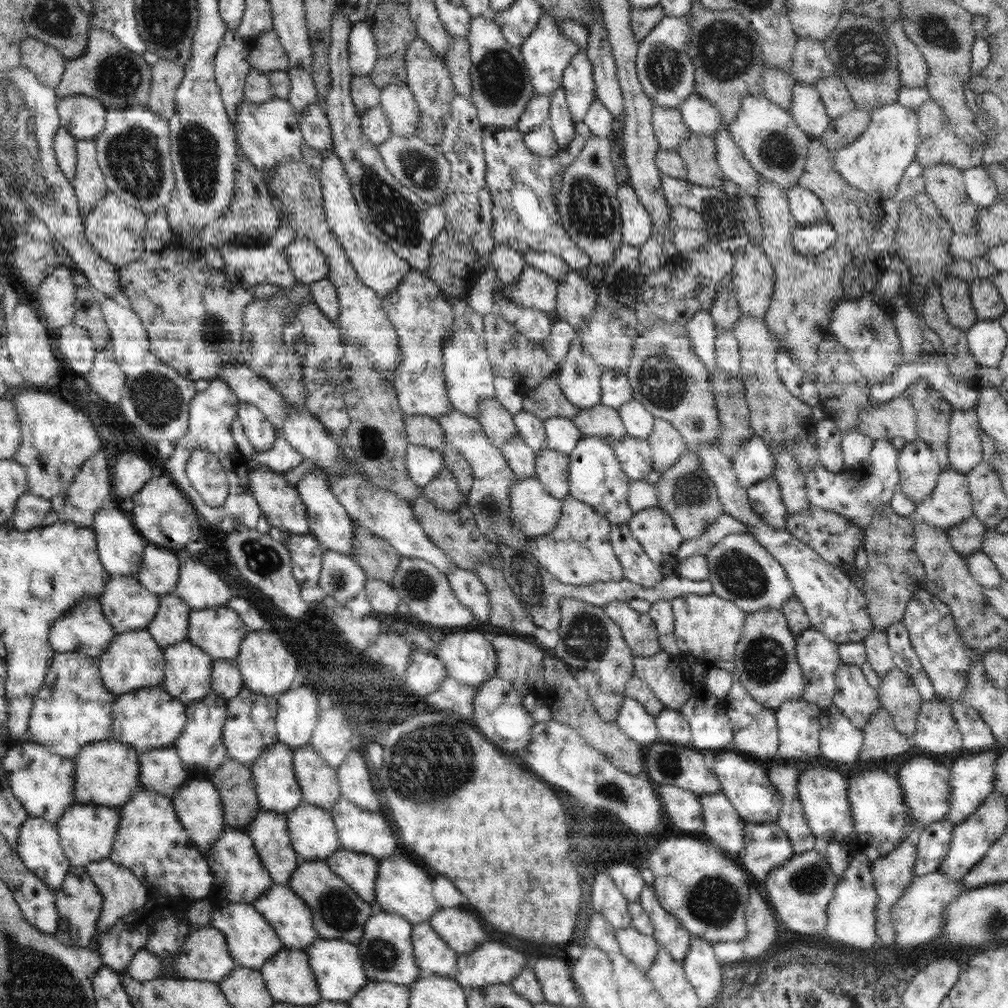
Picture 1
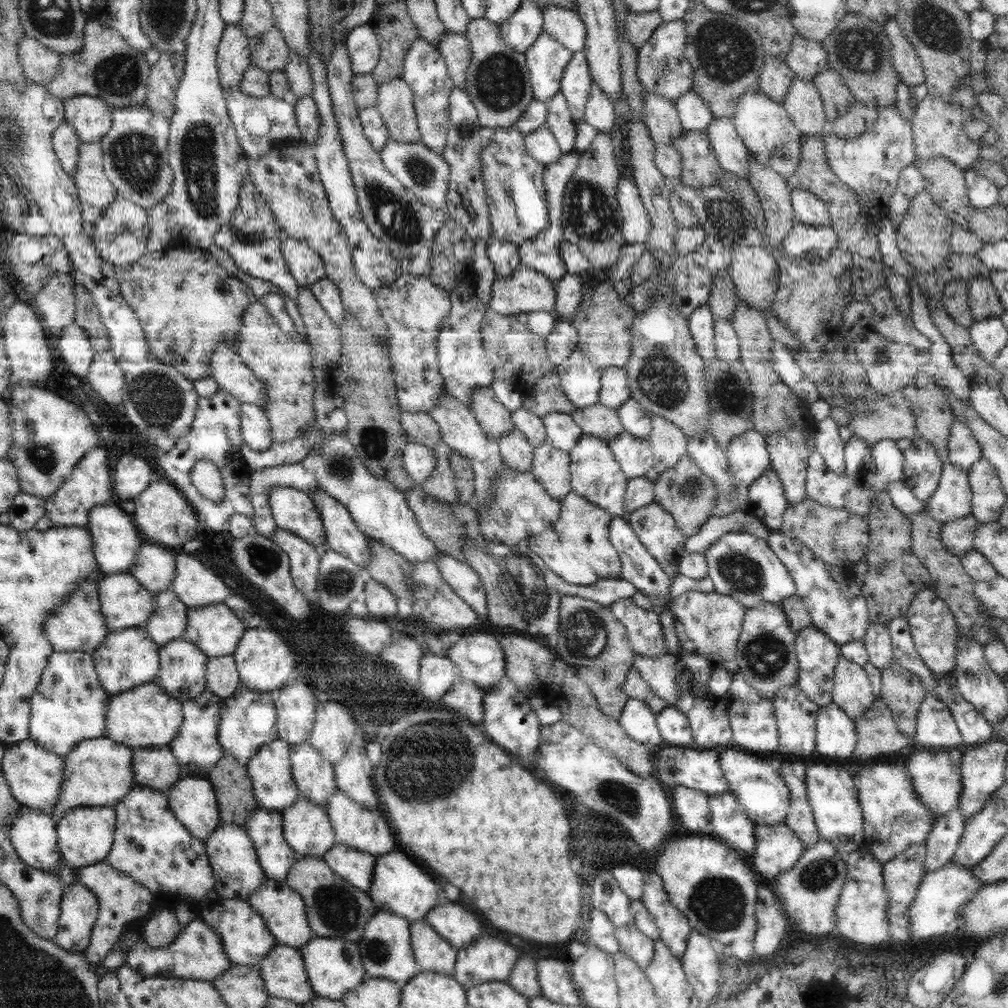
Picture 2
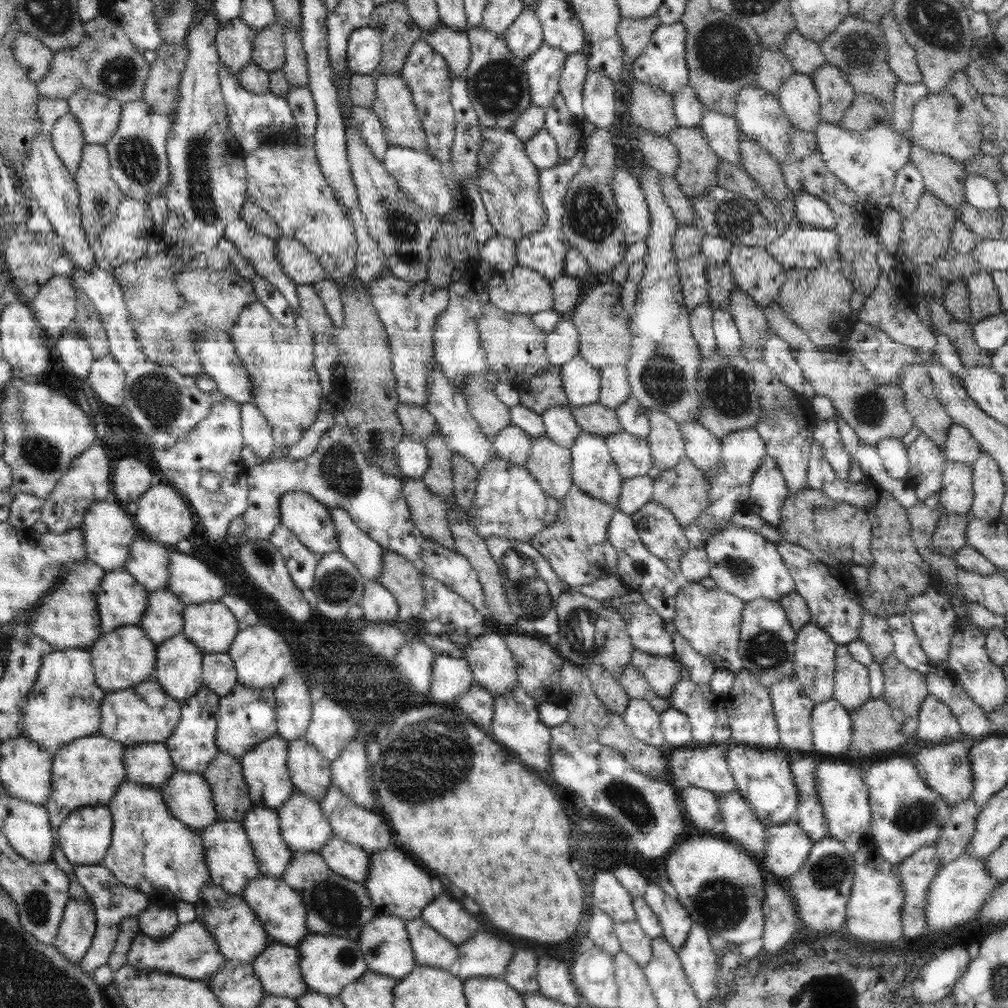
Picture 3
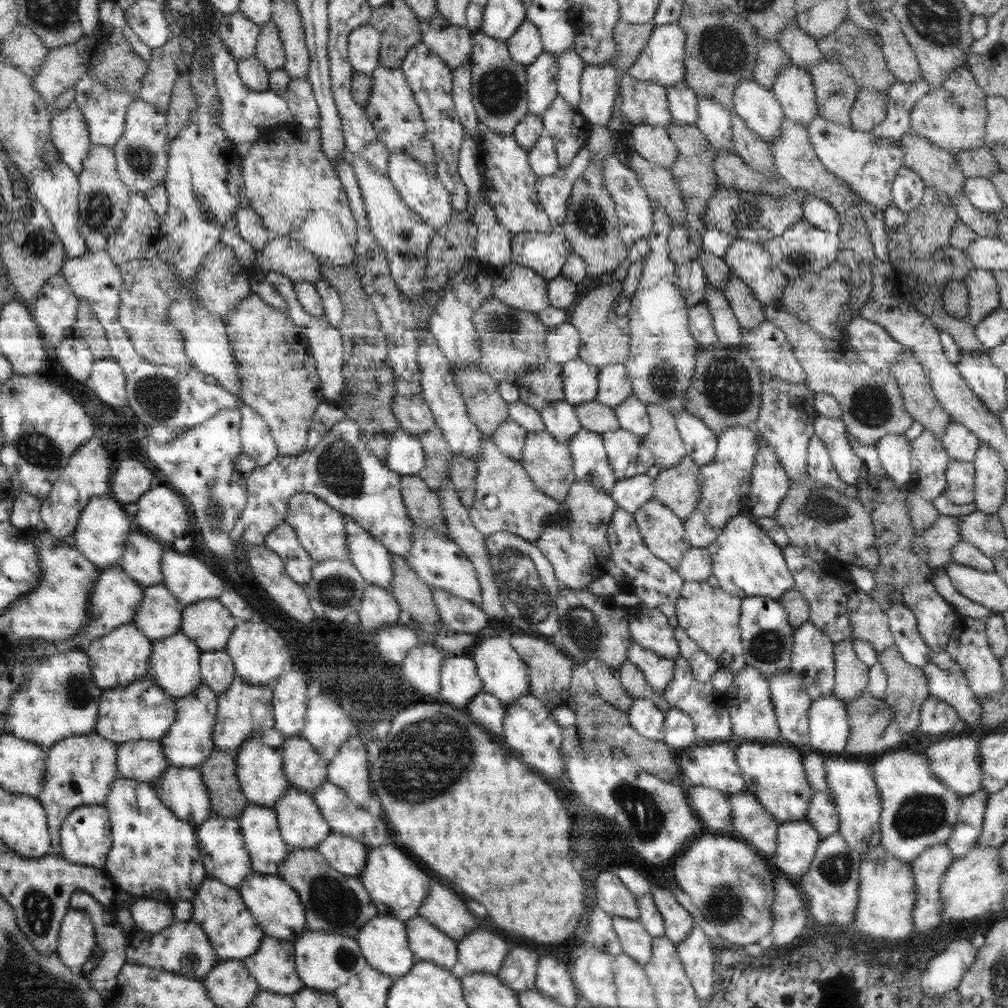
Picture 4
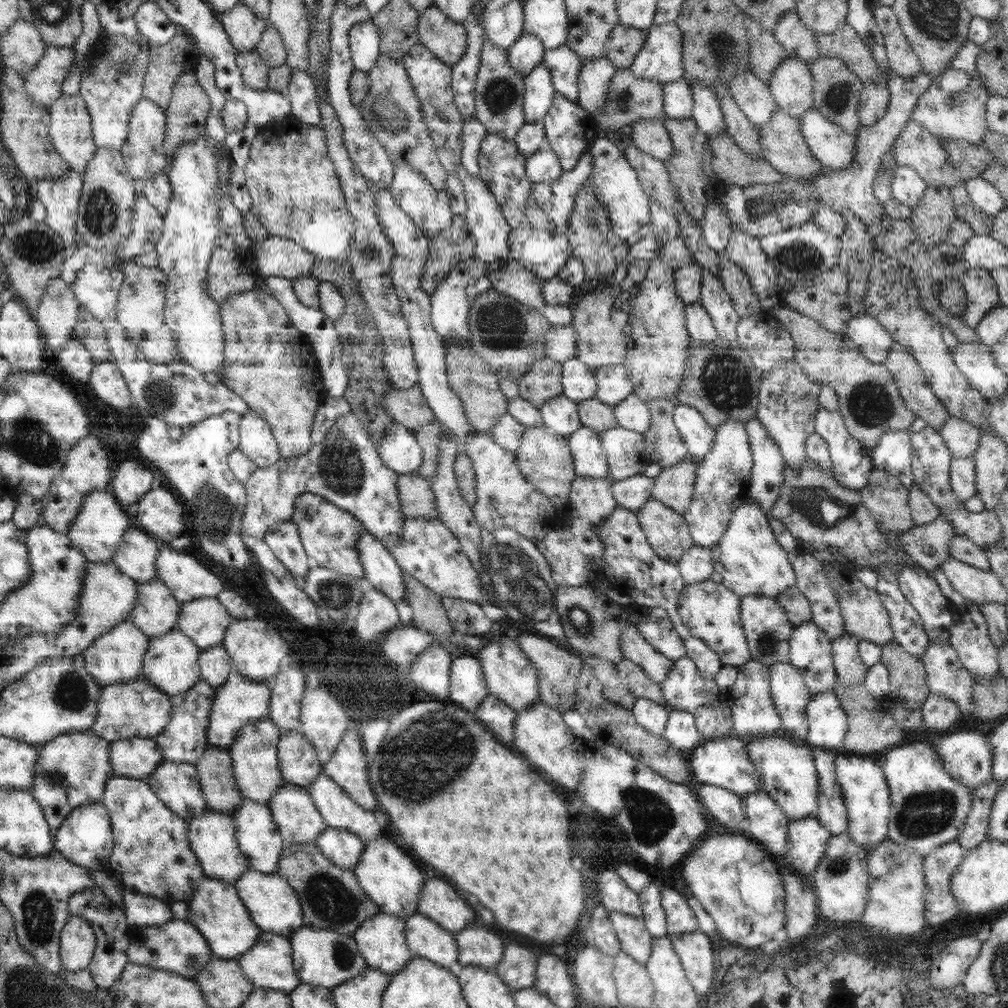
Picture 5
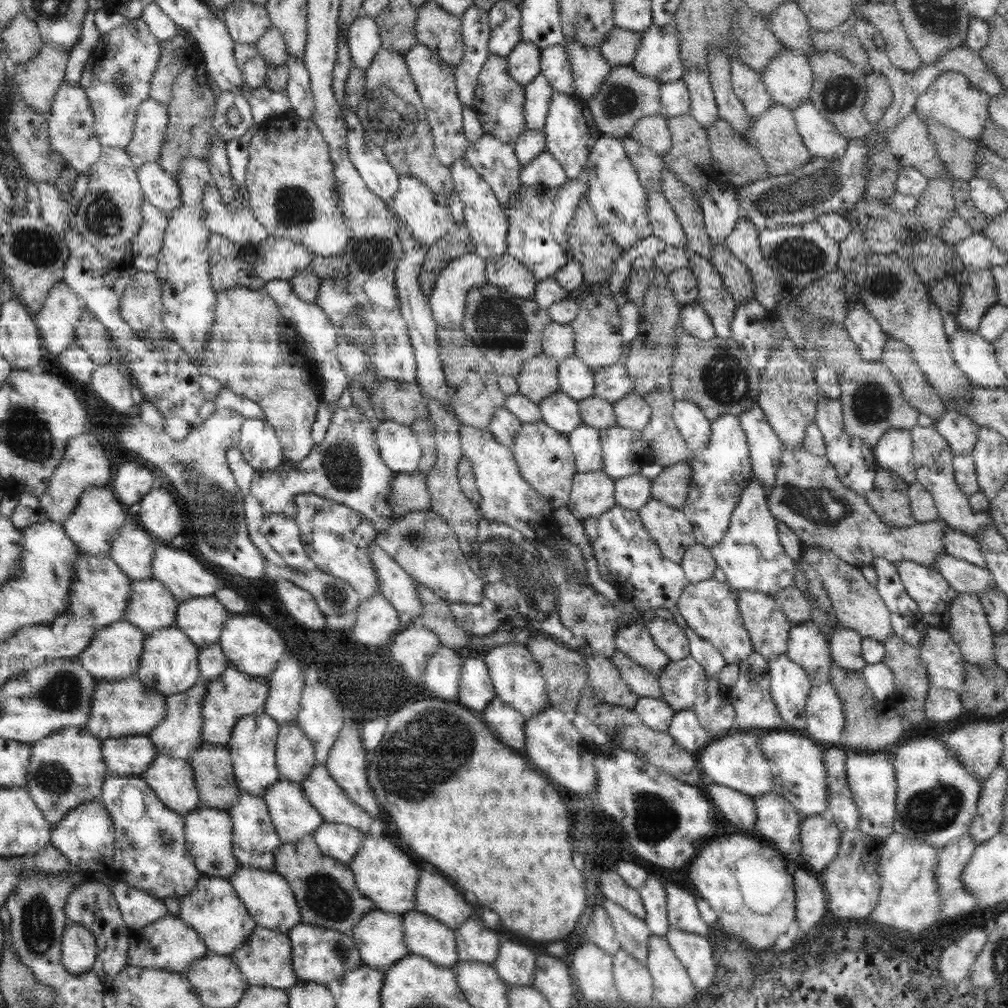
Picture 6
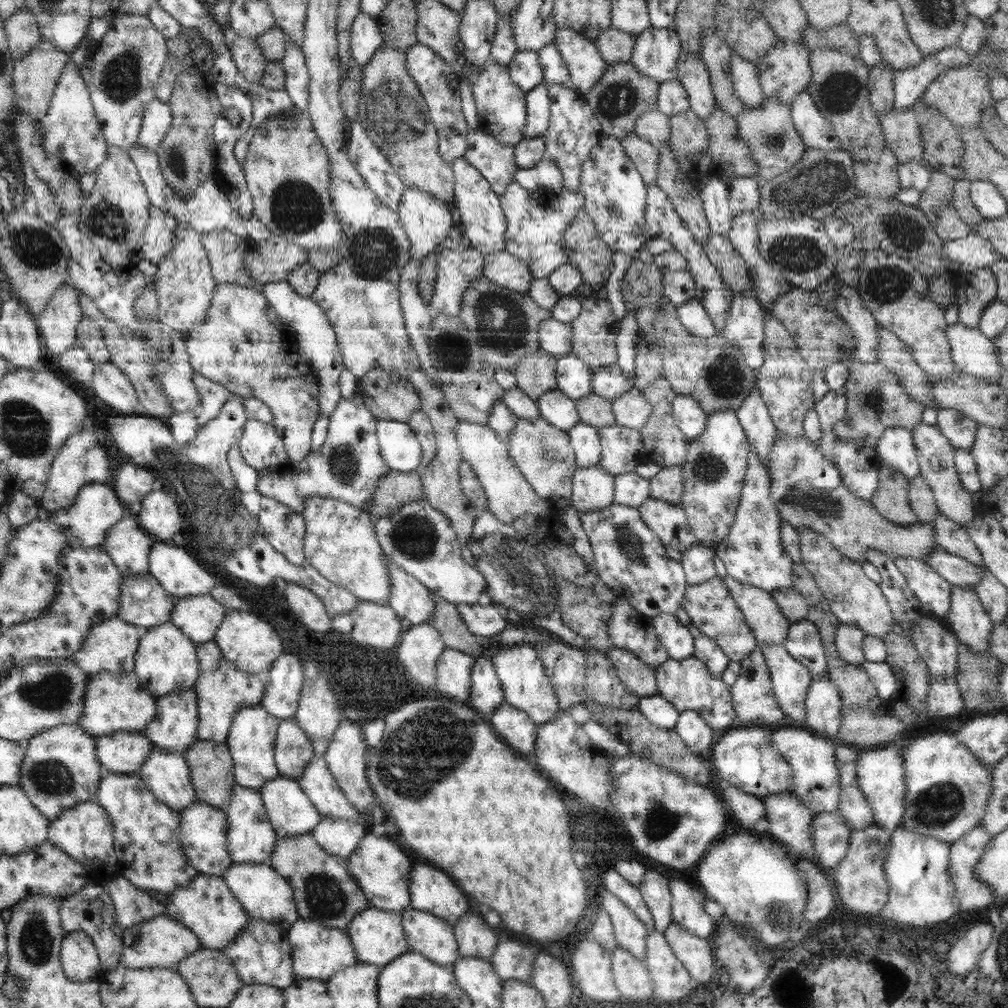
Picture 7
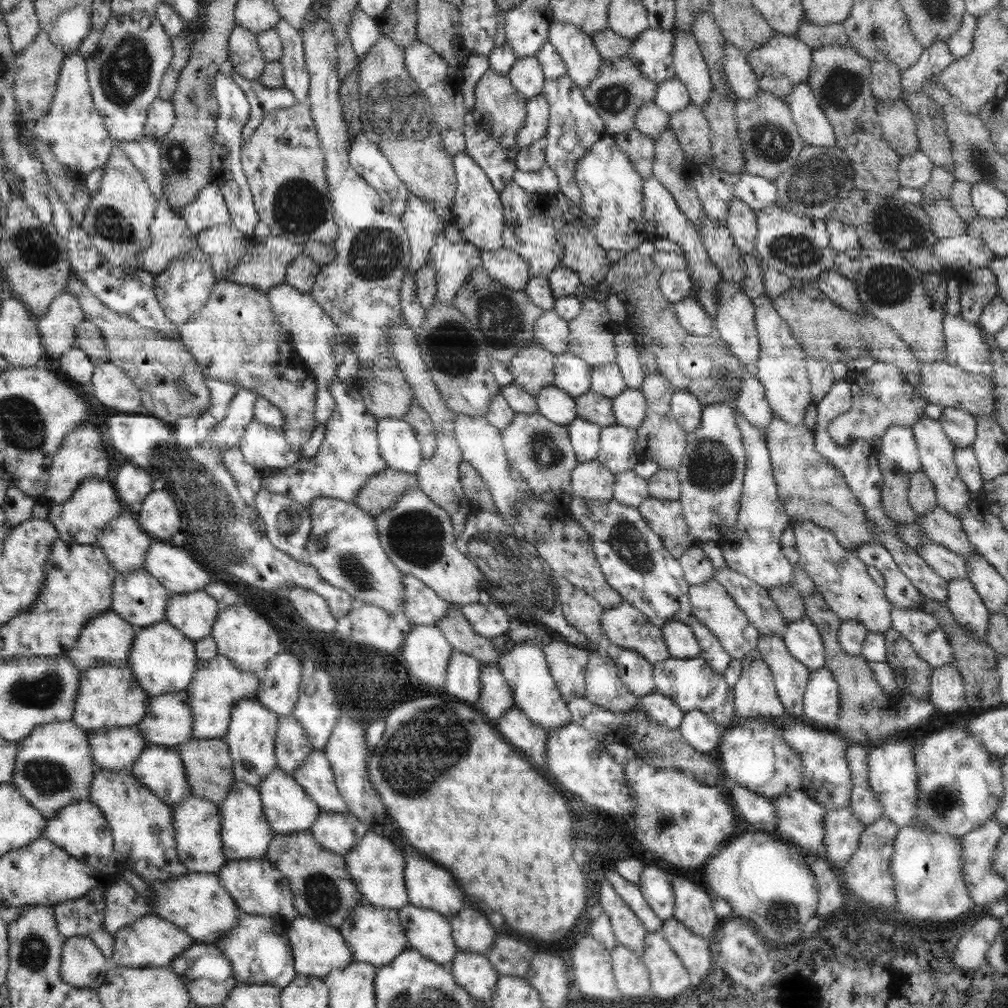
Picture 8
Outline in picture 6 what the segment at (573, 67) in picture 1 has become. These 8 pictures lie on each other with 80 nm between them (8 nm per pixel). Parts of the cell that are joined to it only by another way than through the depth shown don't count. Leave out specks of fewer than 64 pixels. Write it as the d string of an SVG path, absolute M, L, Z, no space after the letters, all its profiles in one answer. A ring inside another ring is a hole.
M564 44L541 49L540 58L541 73L553 90L574 95L574 75Z

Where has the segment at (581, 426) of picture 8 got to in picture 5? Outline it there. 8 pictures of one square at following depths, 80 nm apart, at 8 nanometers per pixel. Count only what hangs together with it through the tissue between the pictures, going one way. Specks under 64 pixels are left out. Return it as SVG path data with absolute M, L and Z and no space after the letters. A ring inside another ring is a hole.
M580 427L566 439L573 457L576 476L609 477L599 433L591 428Z

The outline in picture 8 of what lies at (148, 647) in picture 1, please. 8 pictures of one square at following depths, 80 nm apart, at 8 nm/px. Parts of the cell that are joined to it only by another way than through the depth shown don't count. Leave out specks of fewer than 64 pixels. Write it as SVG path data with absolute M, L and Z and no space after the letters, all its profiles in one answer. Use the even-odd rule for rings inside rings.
M111 609L91 618L83 627L75 646L65 652L63 656L70 659L78 670L108 662L114 666L124 668L129 664L129 654L134 642L136 627L127 620L120 618Z

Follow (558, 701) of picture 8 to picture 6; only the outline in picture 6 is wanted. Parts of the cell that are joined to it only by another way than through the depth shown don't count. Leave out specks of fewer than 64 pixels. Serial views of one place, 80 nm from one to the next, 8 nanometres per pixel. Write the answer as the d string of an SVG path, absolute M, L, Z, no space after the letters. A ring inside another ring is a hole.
M520 644L499 645L485 654L484 662L487 664L497 697L514 710L523 713L527 719L543 713L546 707L551 706L540 665L524 646Z

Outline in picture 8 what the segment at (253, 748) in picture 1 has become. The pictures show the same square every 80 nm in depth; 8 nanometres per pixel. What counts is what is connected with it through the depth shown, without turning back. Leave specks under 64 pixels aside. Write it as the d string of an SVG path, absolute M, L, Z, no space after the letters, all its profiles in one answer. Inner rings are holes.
M218 653L212 660L200 663L192 682L186 689L192 709L193 738L224 738L231 721L232 707L236 701L243 698L256 698L260 681L260 675L236 668L227 656Z

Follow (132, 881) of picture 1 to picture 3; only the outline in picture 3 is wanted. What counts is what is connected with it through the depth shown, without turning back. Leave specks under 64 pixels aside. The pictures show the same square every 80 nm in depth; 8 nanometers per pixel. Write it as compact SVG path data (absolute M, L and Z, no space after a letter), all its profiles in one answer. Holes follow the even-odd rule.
M74 865L74 876L84 886L84 890L95 908L96 931L92 945L82 957L80 968L90 975L95 974L98 969L106 966L113 948L117 946L118 930L120 923L127 918L137 918L151 904L151 900L140 890L122 884L103 865Z

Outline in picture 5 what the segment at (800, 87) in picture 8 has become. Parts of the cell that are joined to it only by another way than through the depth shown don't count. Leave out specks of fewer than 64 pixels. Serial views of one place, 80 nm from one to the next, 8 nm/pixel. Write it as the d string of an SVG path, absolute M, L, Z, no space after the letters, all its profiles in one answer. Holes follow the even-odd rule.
M809 108L799 119L805 141L823 168L838 172L853 161L857 133L844 132L838 124L826 120L816 109Z

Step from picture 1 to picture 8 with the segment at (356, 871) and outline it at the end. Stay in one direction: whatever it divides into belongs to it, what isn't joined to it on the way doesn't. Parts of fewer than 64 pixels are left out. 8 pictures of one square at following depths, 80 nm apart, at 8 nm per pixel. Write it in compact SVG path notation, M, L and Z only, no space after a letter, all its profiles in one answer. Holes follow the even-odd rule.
M320 812L308 832L322 848L344 857L368 833L368 828L351 813Z

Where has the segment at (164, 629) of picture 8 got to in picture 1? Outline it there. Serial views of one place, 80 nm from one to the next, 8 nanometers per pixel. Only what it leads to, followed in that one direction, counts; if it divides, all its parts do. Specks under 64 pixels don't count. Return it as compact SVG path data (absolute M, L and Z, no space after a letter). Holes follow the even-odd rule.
M188 640L162 649L165 662L162 688L185 707L208 696L212 690L213 659Z

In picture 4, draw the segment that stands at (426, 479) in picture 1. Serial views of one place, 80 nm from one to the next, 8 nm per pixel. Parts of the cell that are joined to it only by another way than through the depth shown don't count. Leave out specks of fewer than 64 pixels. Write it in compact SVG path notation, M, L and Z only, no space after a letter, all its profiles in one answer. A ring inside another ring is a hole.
M404 429L394 431L388 444L386 465L401 476L419 475L424 468L423 444Z

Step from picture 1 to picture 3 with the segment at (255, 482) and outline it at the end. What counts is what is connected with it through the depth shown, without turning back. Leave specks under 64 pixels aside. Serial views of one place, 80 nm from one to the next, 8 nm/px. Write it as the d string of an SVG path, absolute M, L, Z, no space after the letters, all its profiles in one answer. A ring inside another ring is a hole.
M285 492L280 501L281 524L289 528L318 558L339 551L329 508L304 492Z

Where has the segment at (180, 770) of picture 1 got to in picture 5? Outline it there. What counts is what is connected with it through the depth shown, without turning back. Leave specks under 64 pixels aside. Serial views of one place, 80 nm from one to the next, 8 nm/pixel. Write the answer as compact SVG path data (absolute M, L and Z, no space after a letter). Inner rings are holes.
M134 737L109 743L115 776L144 781L163 761L160 749L153 739Z

